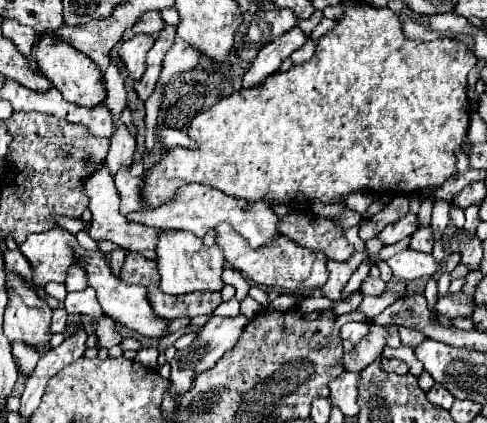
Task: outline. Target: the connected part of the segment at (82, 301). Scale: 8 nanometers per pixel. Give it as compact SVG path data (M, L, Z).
M87 287L82 291L69 292L63 304L65 304L65 310L69 314L86 314L94 317L97 321L103 316L96 292L91 287Z

